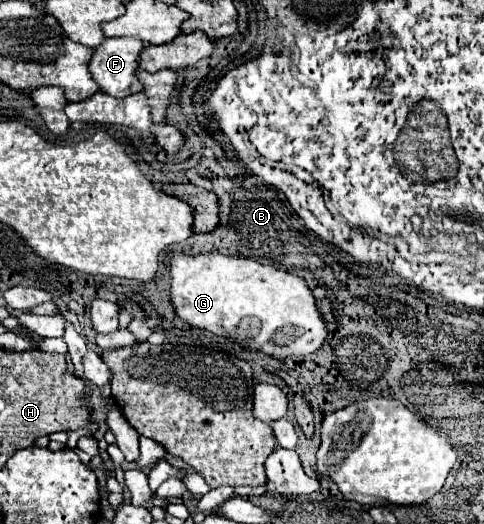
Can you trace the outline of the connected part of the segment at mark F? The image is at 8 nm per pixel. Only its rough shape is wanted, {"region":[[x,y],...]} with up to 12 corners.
{"region":[[105,39],[89,63],[101,91],[127,97],[137,81],[145,43]]}

